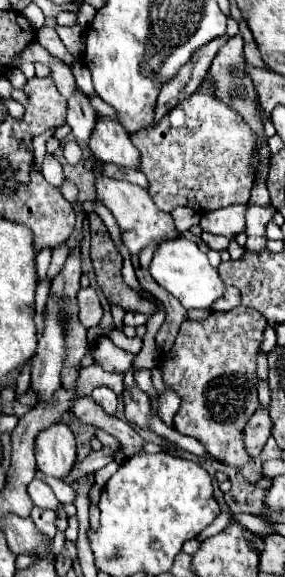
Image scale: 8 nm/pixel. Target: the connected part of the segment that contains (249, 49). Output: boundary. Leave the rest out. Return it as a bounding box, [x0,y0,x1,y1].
[239,20,267,68]

